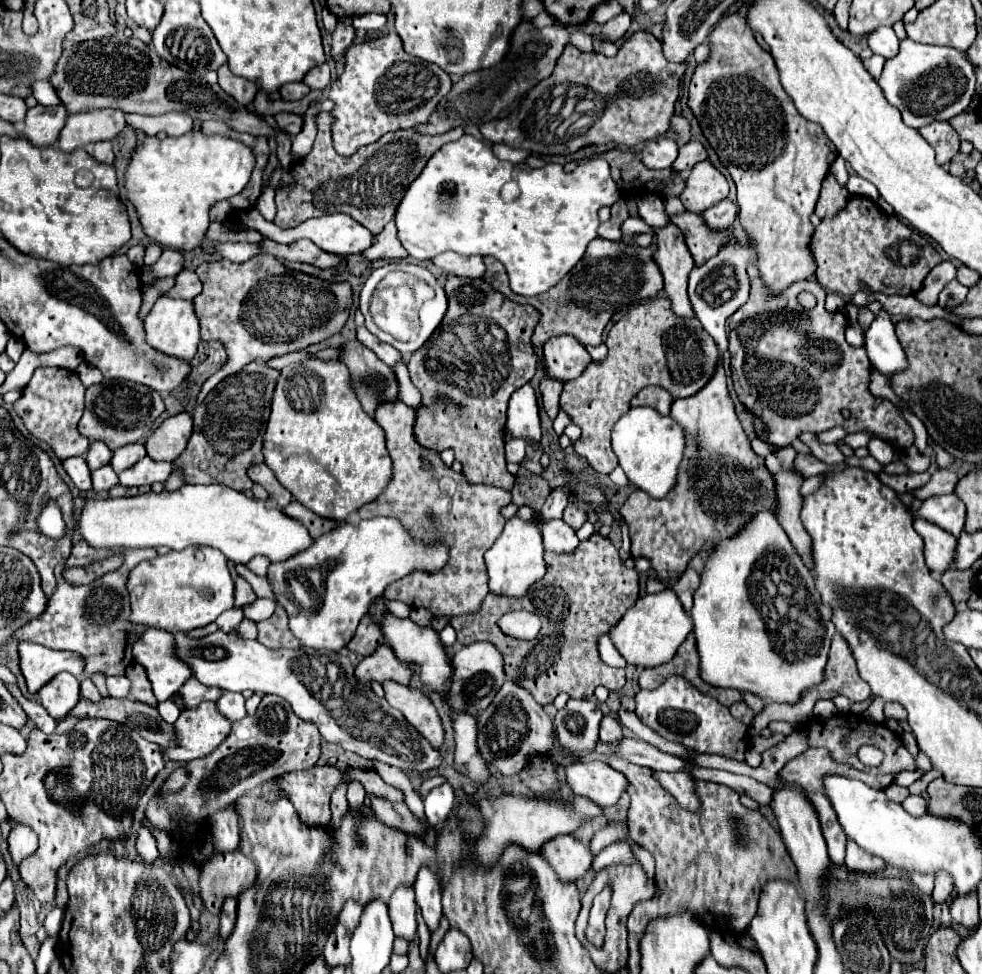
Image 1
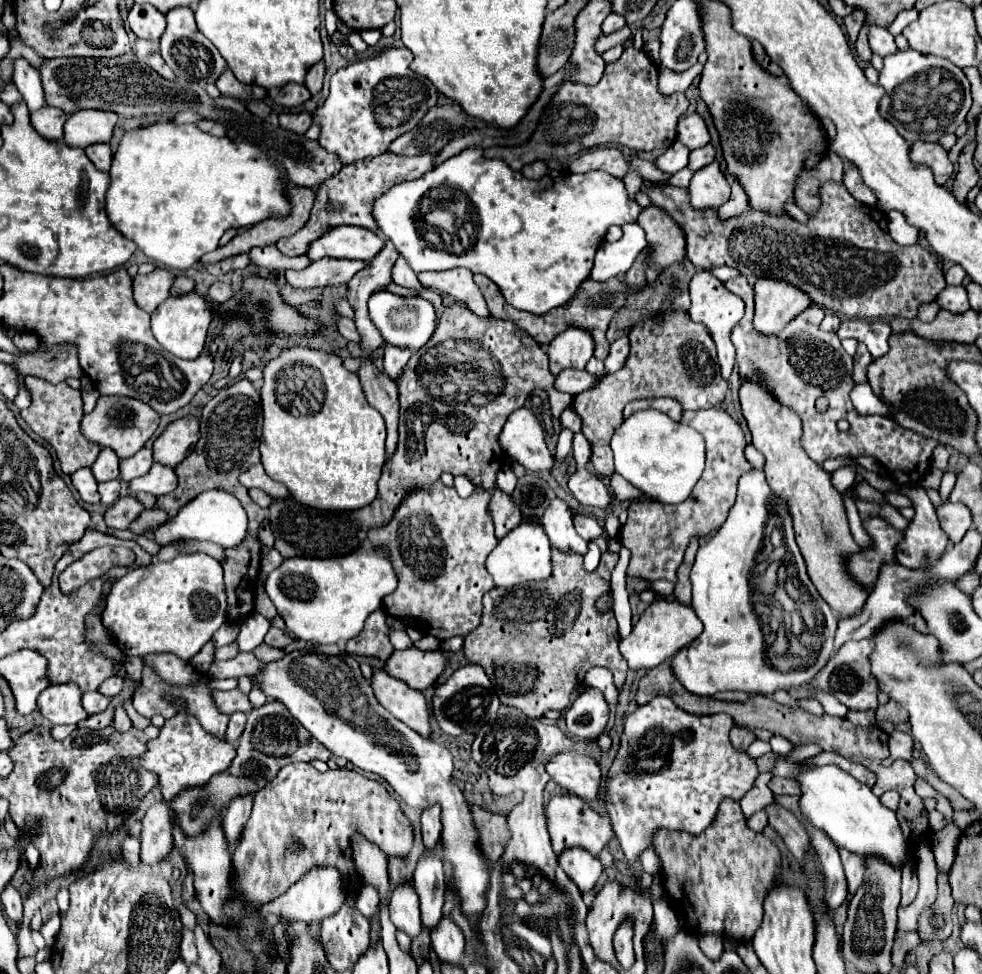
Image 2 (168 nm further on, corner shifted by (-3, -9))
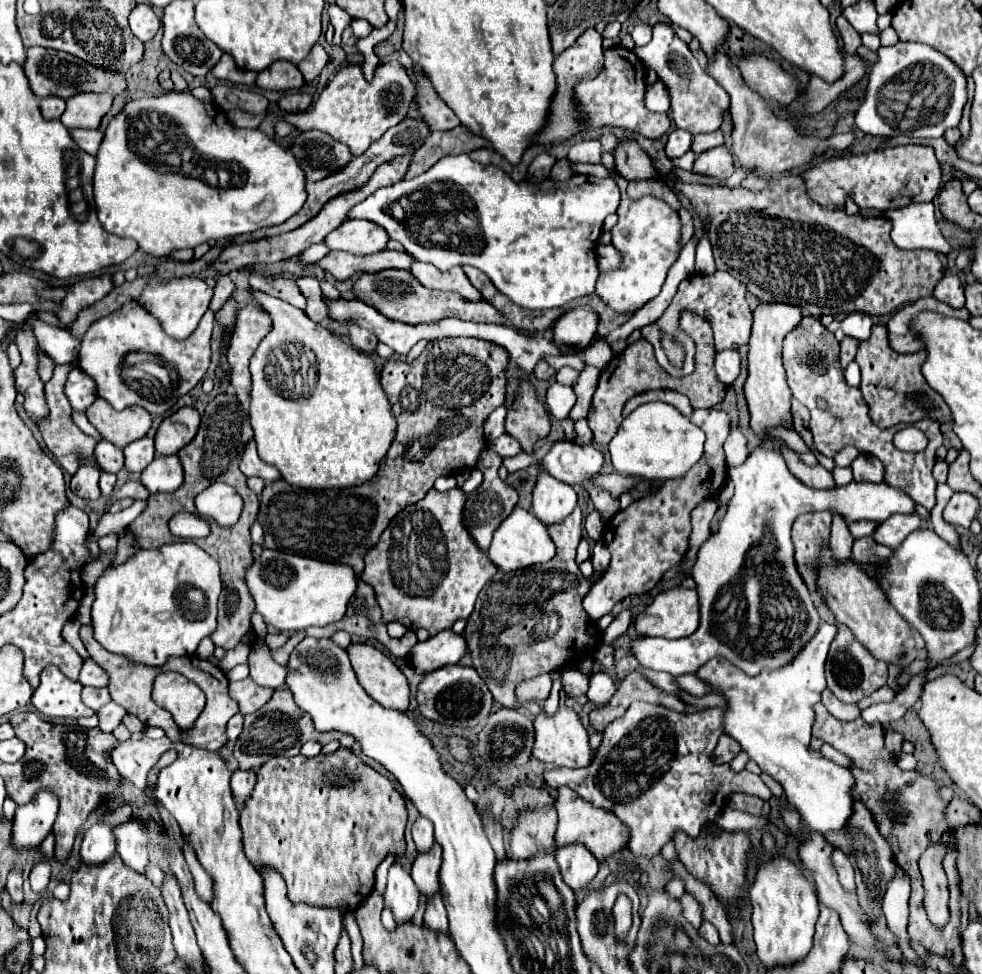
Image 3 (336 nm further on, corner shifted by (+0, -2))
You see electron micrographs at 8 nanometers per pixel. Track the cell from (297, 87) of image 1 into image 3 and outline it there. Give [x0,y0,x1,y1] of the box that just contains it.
[256,61,304,91]

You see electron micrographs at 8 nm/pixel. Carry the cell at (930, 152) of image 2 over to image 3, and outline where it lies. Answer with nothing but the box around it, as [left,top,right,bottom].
[804,145,942,209]

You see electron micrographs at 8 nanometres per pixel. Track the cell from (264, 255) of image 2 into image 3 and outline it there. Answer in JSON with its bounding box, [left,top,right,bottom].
[298,243,328,265]

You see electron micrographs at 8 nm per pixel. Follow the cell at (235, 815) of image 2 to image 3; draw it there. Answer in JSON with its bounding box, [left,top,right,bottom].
[232,769,256,805]

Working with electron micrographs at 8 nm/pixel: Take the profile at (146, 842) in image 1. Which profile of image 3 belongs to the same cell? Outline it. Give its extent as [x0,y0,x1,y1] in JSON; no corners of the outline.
[80,823,116,865]

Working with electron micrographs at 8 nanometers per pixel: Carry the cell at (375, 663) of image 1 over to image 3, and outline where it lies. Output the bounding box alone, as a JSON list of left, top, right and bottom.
[410,631,466,675]

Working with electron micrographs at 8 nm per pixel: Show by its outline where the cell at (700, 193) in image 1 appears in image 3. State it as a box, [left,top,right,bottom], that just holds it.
[694,147,734,179]

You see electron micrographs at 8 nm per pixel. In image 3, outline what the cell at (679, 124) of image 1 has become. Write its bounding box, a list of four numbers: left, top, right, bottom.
[634,21,730,135]

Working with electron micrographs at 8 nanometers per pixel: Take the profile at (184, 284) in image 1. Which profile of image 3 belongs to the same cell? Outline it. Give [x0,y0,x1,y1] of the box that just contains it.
[248,289,396,489]

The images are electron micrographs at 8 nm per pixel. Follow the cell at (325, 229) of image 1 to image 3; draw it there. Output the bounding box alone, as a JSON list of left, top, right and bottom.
[324,219,388,255]

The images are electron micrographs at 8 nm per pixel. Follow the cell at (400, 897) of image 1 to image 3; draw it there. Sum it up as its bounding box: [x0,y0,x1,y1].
[384,863,418,925]

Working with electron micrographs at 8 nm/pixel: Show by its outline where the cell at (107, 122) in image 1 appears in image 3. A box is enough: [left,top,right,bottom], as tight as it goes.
[60,93,110,129]

